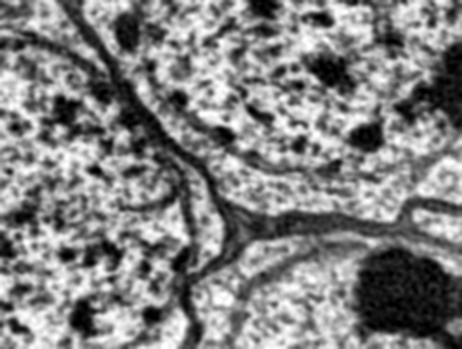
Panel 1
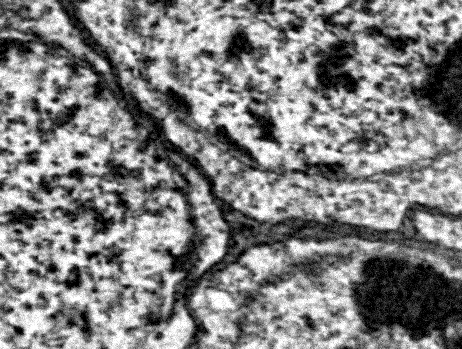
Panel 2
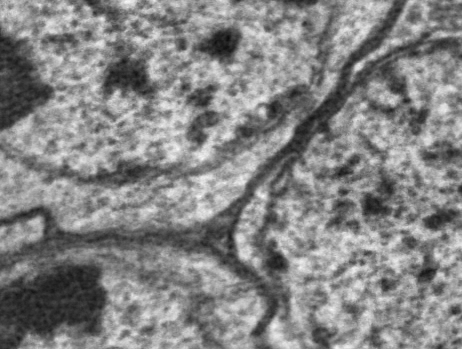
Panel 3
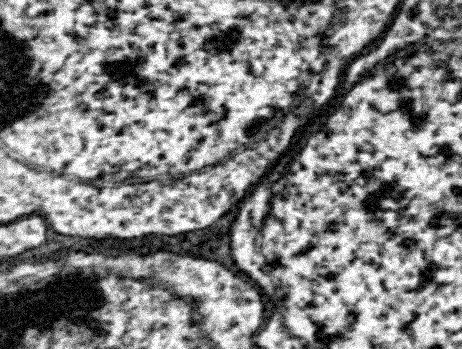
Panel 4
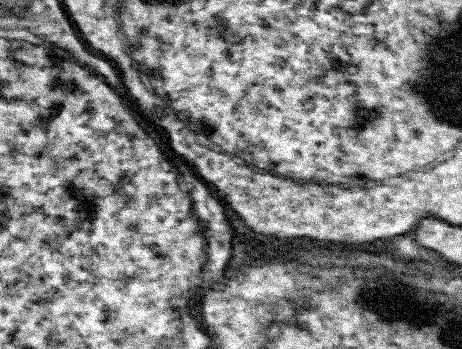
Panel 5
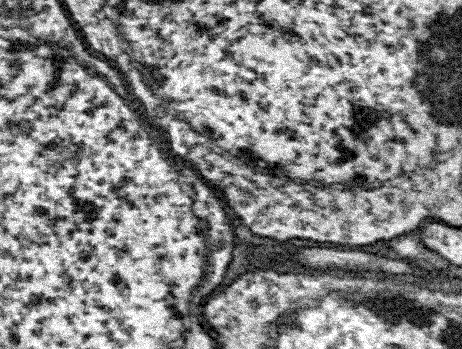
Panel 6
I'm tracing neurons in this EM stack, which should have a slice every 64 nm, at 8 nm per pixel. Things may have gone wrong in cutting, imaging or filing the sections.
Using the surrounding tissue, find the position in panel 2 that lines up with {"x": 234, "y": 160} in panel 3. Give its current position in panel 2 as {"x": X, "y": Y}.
{"x": 227, "y": 160}

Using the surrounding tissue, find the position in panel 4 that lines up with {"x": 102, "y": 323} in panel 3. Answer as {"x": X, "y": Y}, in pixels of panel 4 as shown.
{"x": 102, "y": 323}

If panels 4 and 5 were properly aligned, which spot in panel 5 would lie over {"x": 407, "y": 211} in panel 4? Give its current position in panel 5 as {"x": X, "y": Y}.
{"x": 54, "y": 211}

